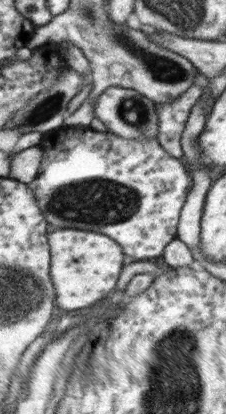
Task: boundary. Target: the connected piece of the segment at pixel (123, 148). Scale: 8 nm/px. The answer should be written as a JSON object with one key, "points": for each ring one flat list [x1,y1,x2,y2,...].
{"points":[[91,128,55,129,44,133,40,143,43,156,37,176,26,184,34,194,43,198,45,220,57,228,77,228,101,232,113,238,123,253,136,261,160,260,167,244,177,237,181,209,192,187,192,180,184,162,171,156,157,138,126,139,109,131]]}

